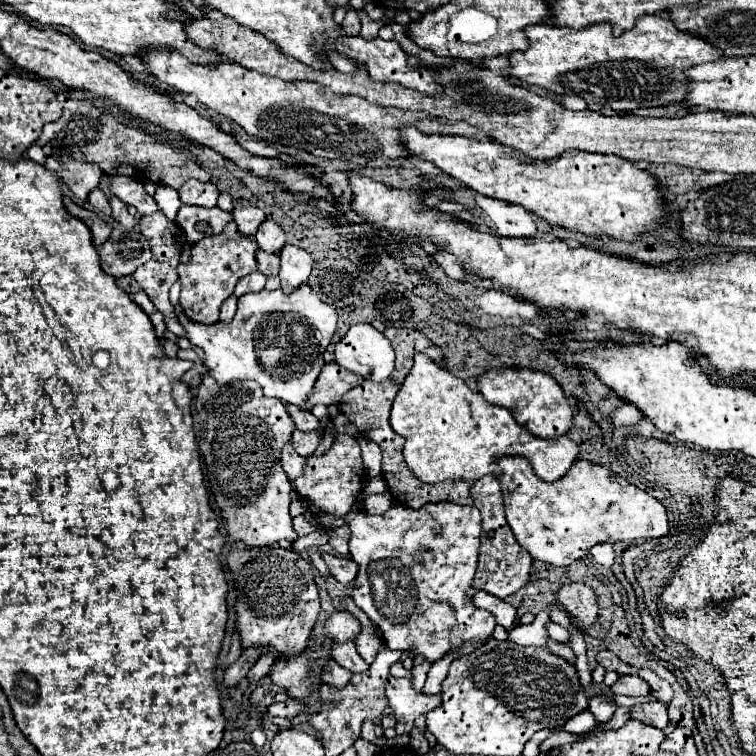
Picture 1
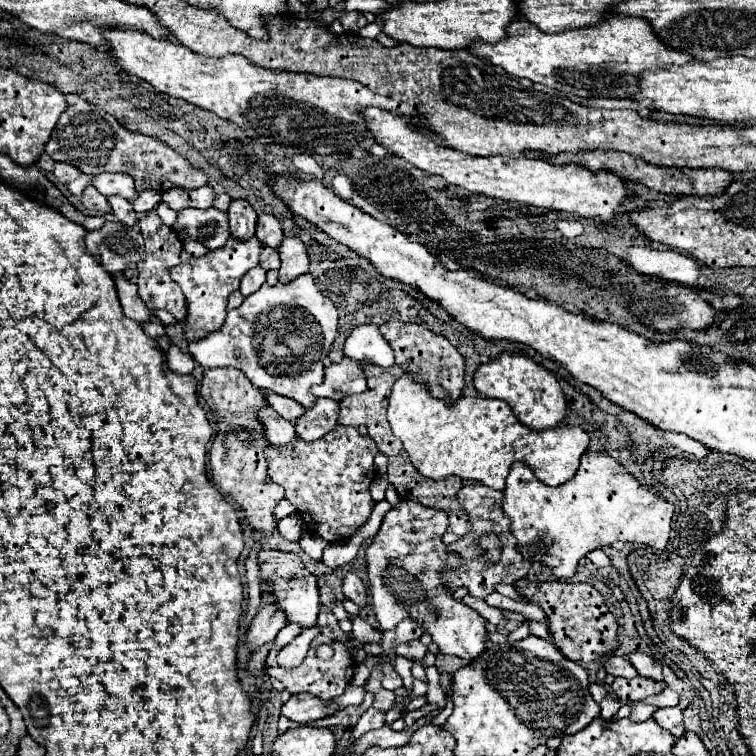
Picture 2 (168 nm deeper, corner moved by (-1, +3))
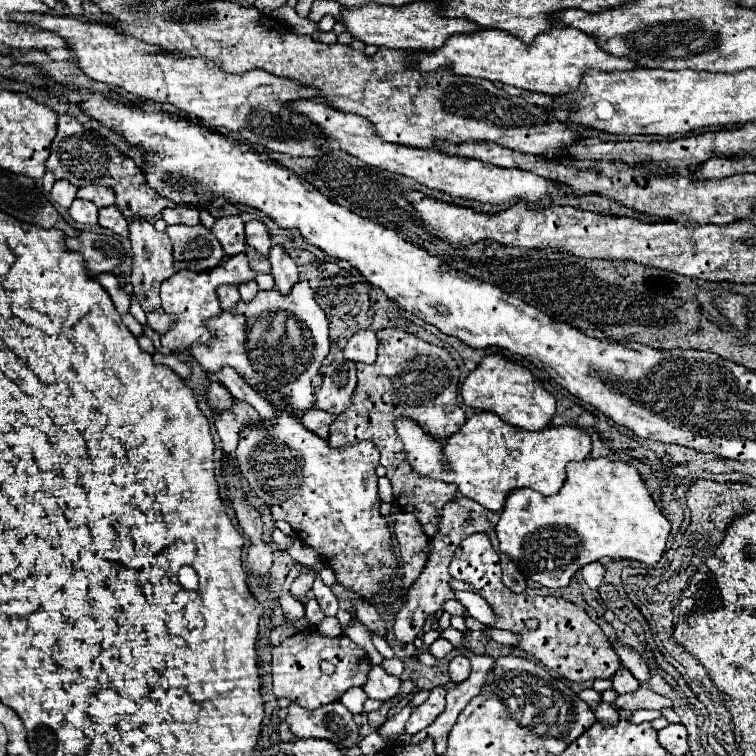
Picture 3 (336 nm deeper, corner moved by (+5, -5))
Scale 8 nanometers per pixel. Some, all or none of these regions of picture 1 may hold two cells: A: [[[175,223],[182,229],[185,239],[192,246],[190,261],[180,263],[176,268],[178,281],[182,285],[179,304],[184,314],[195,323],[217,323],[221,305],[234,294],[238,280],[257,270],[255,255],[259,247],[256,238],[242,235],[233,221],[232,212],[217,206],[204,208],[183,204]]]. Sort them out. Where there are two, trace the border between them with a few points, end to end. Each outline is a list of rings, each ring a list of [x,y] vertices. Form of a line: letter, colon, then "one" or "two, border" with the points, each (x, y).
A: two, border (232, 221), (218, 234), (201, 238), (191, 245)

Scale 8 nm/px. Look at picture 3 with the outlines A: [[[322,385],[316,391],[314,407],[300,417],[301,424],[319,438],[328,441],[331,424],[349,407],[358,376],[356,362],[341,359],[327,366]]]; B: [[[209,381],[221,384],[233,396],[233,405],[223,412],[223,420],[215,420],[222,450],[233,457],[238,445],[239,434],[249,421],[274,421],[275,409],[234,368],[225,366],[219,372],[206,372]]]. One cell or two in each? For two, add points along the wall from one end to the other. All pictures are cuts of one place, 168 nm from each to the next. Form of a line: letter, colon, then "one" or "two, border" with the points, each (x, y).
A: two, border (314, 407), (331, 411), (336, 415)
B: two, border (234, 399), (241, 399), (248, 403), (262, 419)

